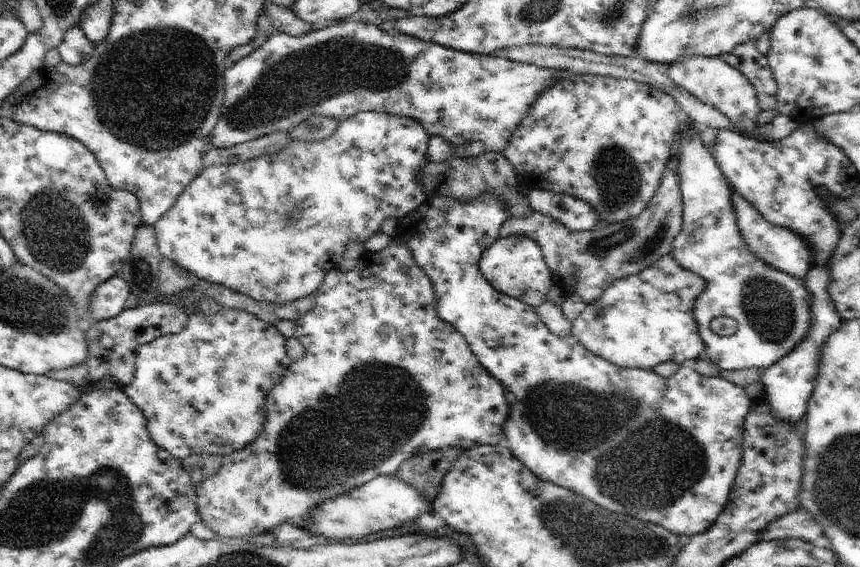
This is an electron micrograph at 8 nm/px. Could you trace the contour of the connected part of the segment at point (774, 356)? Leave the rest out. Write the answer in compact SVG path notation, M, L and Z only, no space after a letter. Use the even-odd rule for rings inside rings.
M684 127L679 132L677 149L677 178L680 182L683 201L683 230L674 240L673 258L684 268L698 274L706 282L702 295L695 303L694 319L698 324L700 338L705 343L704 356L721 370L742 370L745 368L768 369L790 353L806 337L811 327L809 302L811 294L806 291L803 281L796 280L784 272L775 270L757 258L742 241L738 229L733 202L732 188L718 169L712 150L703 143L702 132L696 127ZM717 317L731 317L738 324L738 332L721 338L712 332L710 324Z

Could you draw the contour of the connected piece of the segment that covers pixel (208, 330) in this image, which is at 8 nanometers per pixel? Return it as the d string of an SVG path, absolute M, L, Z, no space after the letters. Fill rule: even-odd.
M200 296L199 308L197 312L187 320L185 330L176 335L163 335L147 344L142 344L135 353L135 378L132 383L123 388L124 394L143 412L147 420L146 428L150 438L164 450L167 450L174 458L183 461L186 457L206 453L206 450L214 444L220 444L228 448L228 452L223 454L229 455L235 450L241 449L261 432L265 421L265 398L268 397L270 389L286 375L291 368L292 360L287 354L287 338L285 338L277 328L264 322L254 314L239 309L224 309L208 296Z

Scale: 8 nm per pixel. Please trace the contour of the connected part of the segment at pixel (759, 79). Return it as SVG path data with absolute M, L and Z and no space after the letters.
M755 41L735 46L730 54L720 58L739 70L754 86L760 111L774 109L777 102L777 85L770 70L767 56L760 54Z

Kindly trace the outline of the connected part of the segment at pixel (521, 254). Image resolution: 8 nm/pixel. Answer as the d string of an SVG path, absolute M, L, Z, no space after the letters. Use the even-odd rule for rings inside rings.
M526 236L498 238L483 254L479 270L484 279L497 291L537 309L545 301L553 285L553 272L544 262L541 244Z

